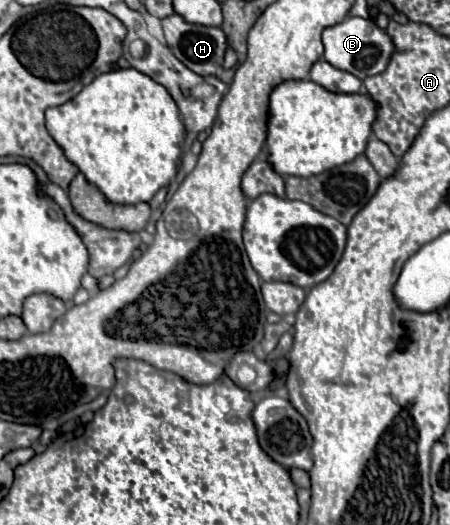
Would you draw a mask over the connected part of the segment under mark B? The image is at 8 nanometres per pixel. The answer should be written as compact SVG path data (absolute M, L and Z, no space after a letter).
M348 16L340 24L326 28L322 34L322 42L324 42L324 60L336 66L338 70L356 74L356 78L360 80L384 72L384 66L388 64L388 54L392 54L392 42L388 42L388 34L384 34L384 30L380 30L372 20L364 18Z

